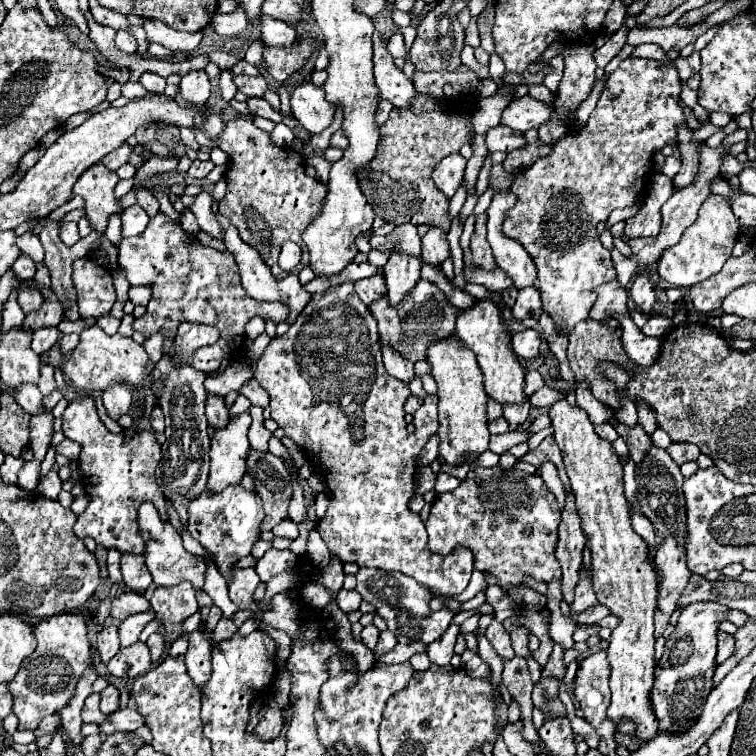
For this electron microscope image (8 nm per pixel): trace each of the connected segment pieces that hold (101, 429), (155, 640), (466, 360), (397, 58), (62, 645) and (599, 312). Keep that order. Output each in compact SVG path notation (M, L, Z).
M79 394L73 402L69 402L63 412L63 434L69 440L81 444L79 470L83 476L83 484L91 502L83 514L77 516L75 534L79 538L91 536L97 544L105 548L117 548L119 552L143 554L145 540L149 536L139 534L137 530L137 508L141 502L153 502L167 520L165 496L157 486L155 468L161 458L161 446L157 444L151 432L139 432L129 442L123 436L111 434L97 414L95 400L89 394Z
M153 632L147 640L147 646L149 646L149 652L151 652L151 660L157 662L161 656L163 656L163 650L165 650L165 638L161 632Z
M439 340L427 348L427 360L439 386L439 452L449 466L463 466L465 454L485 452L489 446L487 430L487 394L483 392L483 374L479 372L475 354L453 340Z
M395 32L395 34L389 38L387 50L389 50L389 54L393 56L395 66L403 70L403 66L405 66L405 58L407 58L407 50L405 50L405 42L403 42L401 32Z
M59 614L35 626L37 648L23 662L17 676L9 682L9 690L15 698L13 712L19 718L19 730L37 730L39 722L47 714L61 712L73 698L79 678L93 666L93 650L87 638L87 624L81 614Z
M611 280L597 288L597 302L589 312L589 318L601 320L605 316L617 316L619 320L625 320L629 316L627 312L627 290L617 284L617 280Z

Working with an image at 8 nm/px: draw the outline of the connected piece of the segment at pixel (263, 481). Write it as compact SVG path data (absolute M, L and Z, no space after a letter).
M249 450L247 456L247 472L255 480L255 490L263 500L265 518L261 524L261 532L271 530L287 516L287 506L291 500L291 482L289 472L281 458L273 454L263 454L259 450Z

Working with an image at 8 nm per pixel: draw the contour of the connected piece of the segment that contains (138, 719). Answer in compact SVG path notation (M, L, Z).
M129 708L113 712L107 722L99 724L103 734L113 734L113 732L123 732L123 730L137 730L141 726L145 726L143 716L139 716L137 710L129 710Z

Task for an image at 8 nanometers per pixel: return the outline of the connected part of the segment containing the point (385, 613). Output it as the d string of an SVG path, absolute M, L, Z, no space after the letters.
M359 568L355 576L357 576L355 590L361 594L365 602L375 606L377 614L387 622L389 630L397 636L401 644L409 644L415 640L431 644L433 640L443 636L447 626L451 624L453 612L449 608L441 608L439 612L431 610L429 608L431 592L427 592L427 588L423 588L419 582L411 580L411 576L403 576L399 572L383 572L379 568Z

